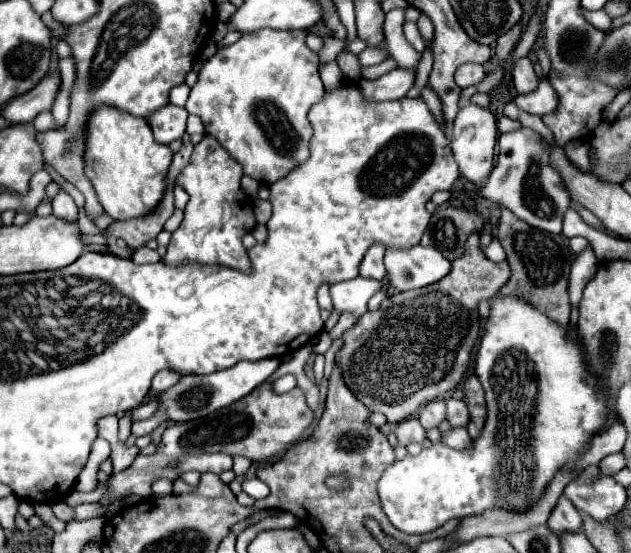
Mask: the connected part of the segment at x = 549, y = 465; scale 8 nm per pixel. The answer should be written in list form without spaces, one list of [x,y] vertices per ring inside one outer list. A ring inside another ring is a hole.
[[[502,297],[500,301],[492,299],[492,311],[490,311],[490,317],[486,321],[484,337],[482,337],[478,357],[476,357],[476,375],[478,375],[478,379],[480,379],[480,383],[484,385],[484,391],[486,391],[488,425],[484,425],[484,433],[480,435],[480,439],[474,441],[472,449],[468,449],[468,453],[460,453],[456,449],[450,449],[444,443],[434,443],[432,447],[422,449],[422,453],[416,455],[416,457],[406,455],[404,459],[394,461],[390,467],[386,467],[384,475],[380,477],[378,493],[380,493],[380,499],[382,499],[382,509],[388,515],[390,523],[396,529],[404,531],[404,533],[430,533],[430,531],[438,529],[440,525],[444,525],[448,519],[462,519],[462,517],[468,517],[468,515],[480,515],[490,507],[506,507],[506,509],[524,511],[524,507],[532,505],[540,497],[540,493],[544,491],[544,485],[554,477],[554,473],[562,465],[572,465],[576,461],[576,457],[580,453],[584,453],[584,449],[588,449],[588,437],[592,437],[604,423],[604,417],[606,417],[604,397],[598,393],[596,379],[584,363],[582,349],[574,341],[568,341],[568,335],[566,335],[564,327],[552,323],[548,317],[544,317],[544,313],[532,309],[532,305],[524,305],[524,301],[512,301],[512,297],[510,299]]]

